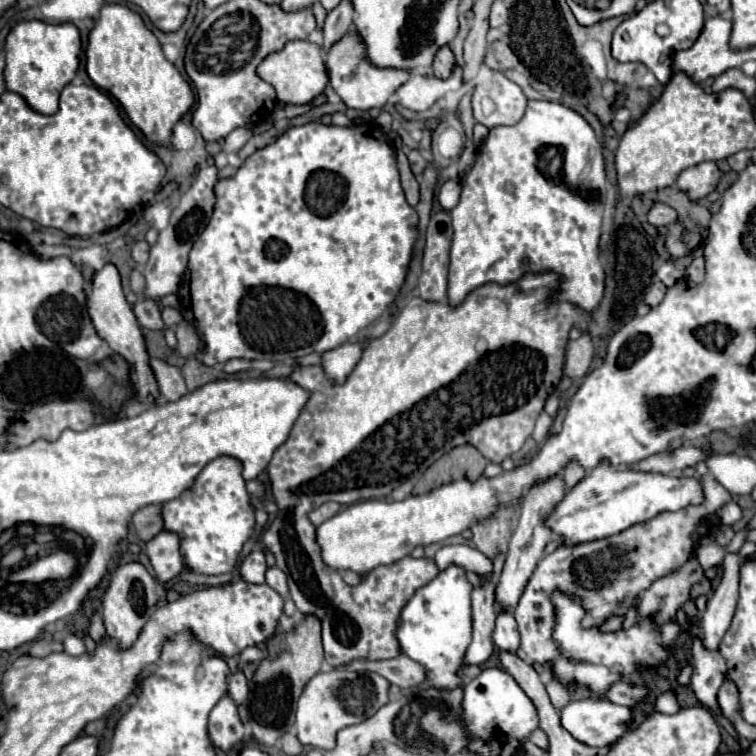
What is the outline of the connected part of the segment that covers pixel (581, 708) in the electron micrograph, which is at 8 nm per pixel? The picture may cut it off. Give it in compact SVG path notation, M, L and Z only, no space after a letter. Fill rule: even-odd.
M583 698L583 700L571 700L567 706L561 708L561 726L581 744L587 744L587 746L607 746L607 744L613 744L617 742L629 722L631 722L631 710L627 706L619 706L619 704L613 704L605 698Z

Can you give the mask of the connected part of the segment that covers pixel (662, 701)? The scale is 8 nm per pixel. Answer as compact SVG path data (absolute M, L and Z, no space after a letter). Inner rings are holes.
M673 690L660 694L654 704L653 712L675 714L681 709Z

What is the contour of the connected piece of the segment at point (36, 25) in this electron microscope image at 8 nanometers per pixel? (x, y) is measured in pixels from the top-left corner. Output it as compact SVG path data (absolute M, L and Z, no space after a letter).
M41 20L17 22L5 38L5 86L19 94L31 110L39 114L55 114L59 94L69 84L79 68L81 38L75 24L47 24Z

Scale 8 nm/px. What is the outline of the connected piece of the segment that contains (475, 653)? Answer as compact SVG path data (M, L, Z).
M483 582L481 588L473 590L473 640L467 648L465 662L467 664L483 664L491 658L493 654L493 630L495 630L495 620L497 620L497 608L495 608L495 594L493 594L493 582Z

